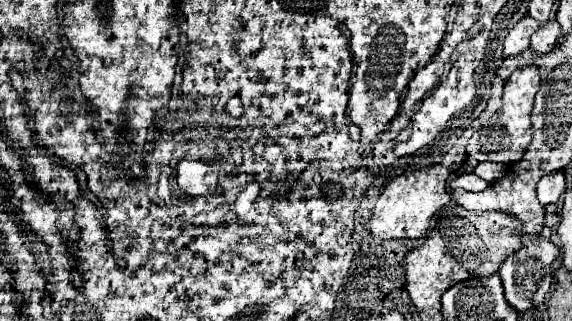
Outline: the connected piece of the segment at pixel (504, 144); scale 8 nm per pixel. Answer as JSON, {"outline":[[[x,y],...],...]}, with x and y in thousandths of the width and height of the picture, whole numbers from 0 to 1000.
{"outline":[[[916,209],[899,221],[881,265],[878,333],[846,389],[829,396],[825,427],[818,433],[818,483],[832,489],[832,502],[864,502],[864,508],[909,502],[930,433],[927,346],[930,346],[941,271],[944,271],[944,227],[937,209]]]}

